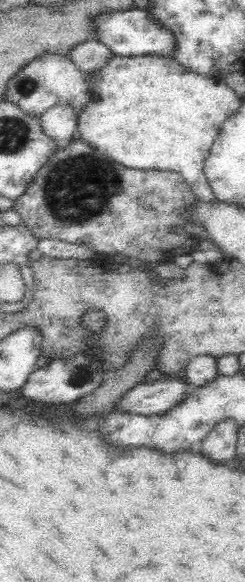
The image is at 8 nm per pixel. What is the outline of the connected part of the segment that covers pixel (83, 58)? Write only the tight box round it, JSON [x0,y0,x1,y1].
[68,39,113,74]

